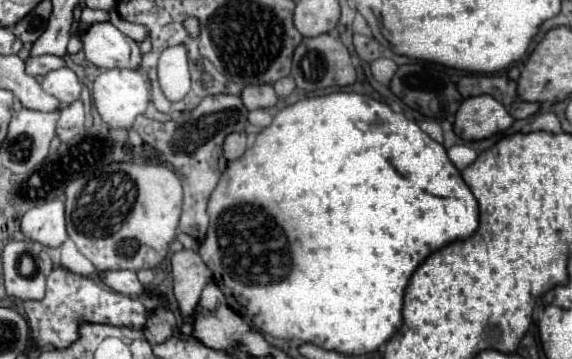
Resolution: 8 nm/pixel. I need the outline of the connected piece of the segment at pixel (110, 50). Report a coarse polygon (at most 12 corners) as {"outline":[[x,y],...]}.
{"outline":[[112,23],[80,39],[96,67],[136,69],[140,47]]}

